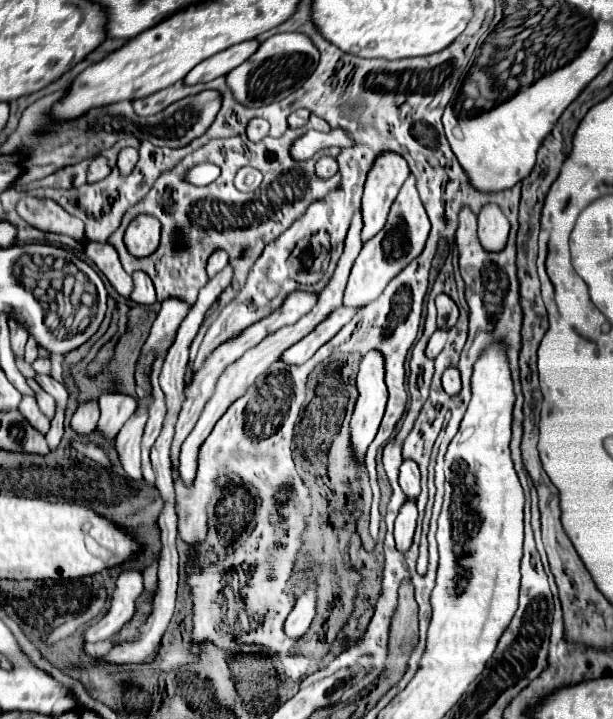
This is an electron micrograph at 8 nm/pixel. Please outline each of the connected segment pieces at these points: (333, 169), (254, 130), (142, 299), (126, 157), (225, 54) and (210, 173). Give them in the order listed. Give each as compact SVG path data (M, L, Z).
M324 155L324 157L318 159L316 169L318 169L318 175L320 175L320 177L332 177L334 173L338 173L338 163L336 163L334 157Z
M252 119L246 127L250 141L260 141L268 135L268 123L264 119Z
M134 271L132 279L134 279L134 289L132 289L132 297L130 299L136 301L136 303L142 303L142 305L156 303L156 293L154 293L152 279L146 277L144 271Z
M130 147L122 149L122 151L118 153L118 163L116 163L120 175L128 175L128 173L134 169L136 161L138 161L138 151L136 151L136 149L130 149Z
M254 39L254 41L242 41L242 45L234 45L214 57L208 57L206 61L198 63L198 69L192 69L184 81L188 85L194 85L194 83L206 83L206 81L212 81L216 77L222 77L222 75L228 75L232 69L236 69L238 65L242 65L244 61L248 61L256 49L260 47L260 41Z
M200 163L188 171L188 181L194 185L208 185L220 175L220 169L212 163Z

